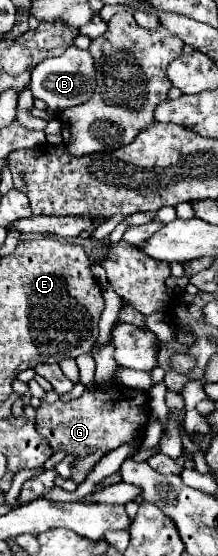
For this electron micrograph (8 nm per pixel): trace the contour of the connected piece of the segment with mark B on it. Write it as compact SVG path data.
M68 47L62 55L44 59L32 69L30 91L36 99L42 99L50 111L64 111L74 105L82 105L94 95L94 61L88 51Z

